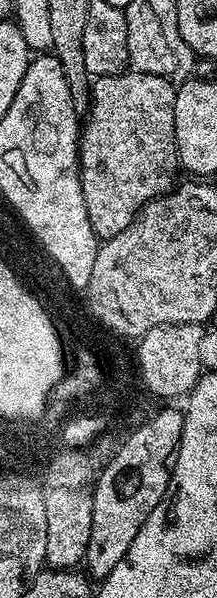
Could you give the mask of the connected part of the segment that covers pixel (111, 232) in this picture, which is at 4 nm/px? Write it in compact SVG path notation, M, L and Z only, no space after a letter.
M133 69L120 75L100 75L93 80L90 89L90 110L85 116L84 126L81 128L78 140L78 176L82 182L84 201L88 205L88 221L92 221L92 229L98 234L99 240L105 241L116 237L118 233L124 233L124 229L128 229L128 225L132 225L132 221L140 214L146 204L151 203L153 199L158 199L161 195L170 194L179 182L180 164L178 162L178 146L174 136L175 90L175 84L171 83L169 79L156 77L155 75L145 75Z

